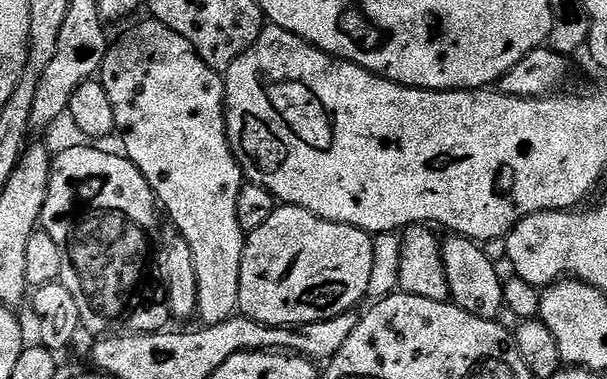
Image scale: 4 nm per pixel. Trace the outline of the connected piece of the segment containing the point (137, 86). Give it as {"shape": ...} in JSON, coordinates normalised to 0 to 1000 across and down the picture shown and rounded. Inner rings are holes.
{"shape":[[[242,50],[219,71],[213,87],[186,106],[165,172],[161,208],[181,251],[181,282],[188,282],[191,338],[204,348],[203,412],[234,451],[241,483],[247,483],[257,528],[283,570],[288,612],[313,641],[313,673],[320,673],[320,715],[326,726],[328,844],[336,858],[366,852],[390,823],[392,736],[399,715],[399,673],[405,620],[392,599],[392,504],[405,470],[376,375],[369,322],[369,208],[320,135],[293,82],[273,71],[273,61]]]}

